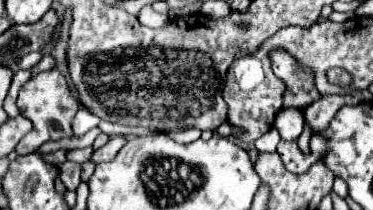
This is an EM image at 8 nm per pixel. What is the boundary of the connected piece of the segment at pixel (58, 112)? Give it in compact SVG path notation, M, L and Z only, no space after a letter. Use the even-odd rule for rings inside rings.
M52 69L52 71L44 71L38 75L32 75L30 81L26 81L26 85L22 85L20 95L18 95L18 109L22 111L22 115L26 115L32 121L32 131L26 133L20 143L16 145L16 153L18 155L30 155L36 151L36 147L40 147L46 141L60 141L64 137L74 137L72 133L72 119L80 109L80 101L72 95L66 77Z

